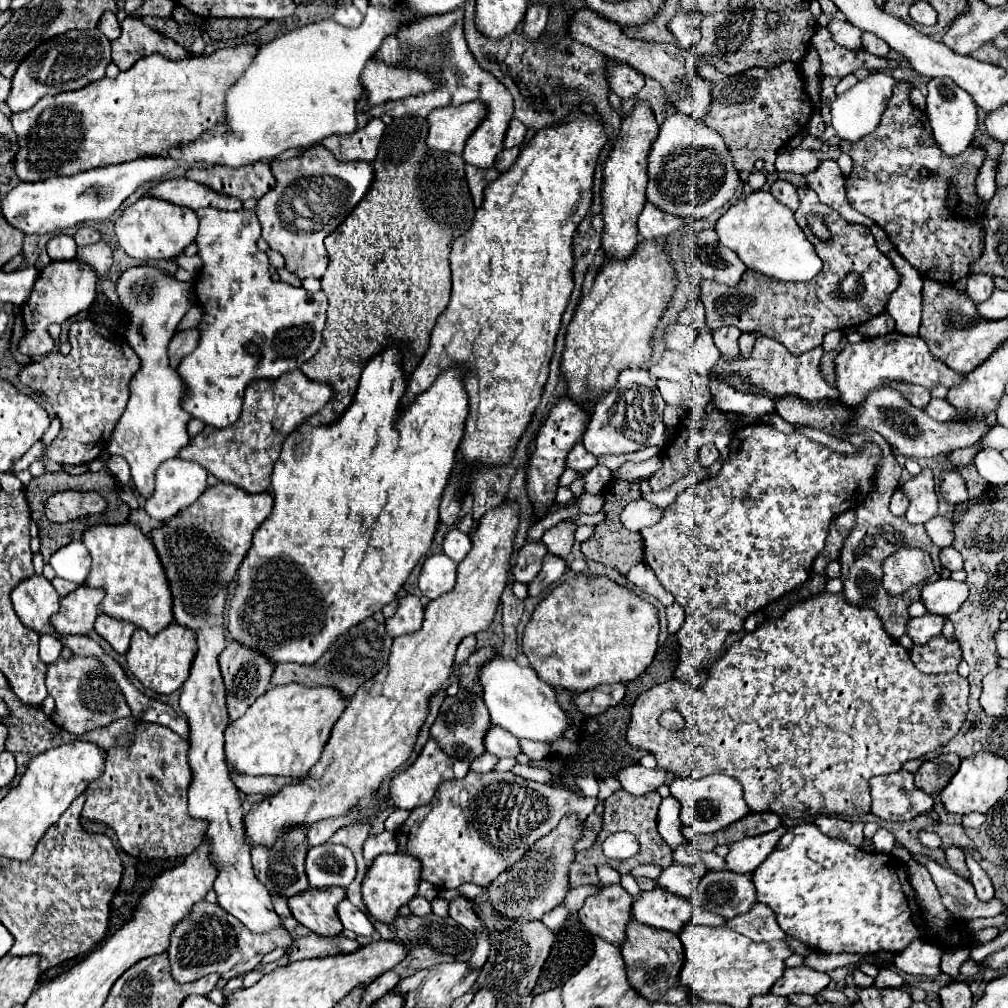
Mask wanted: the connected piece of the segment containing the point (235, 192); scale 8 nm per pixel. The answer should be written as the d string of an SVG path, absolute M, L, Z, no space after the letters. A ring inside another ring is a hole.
M264 162L244 168L228 168L228 166L192 168L188 172L188 178L198 180L226 196L240 198L242 202L248 198L258 200L276 186L276 178L272 176L270 166Z

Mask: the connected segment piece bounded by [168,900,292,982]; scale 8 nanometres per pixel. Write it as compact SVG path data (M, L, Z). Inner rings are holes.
M202 900L196 902L190 916L174 928L172 942L168 948L168 958L176 982L194 982L208 974L218 974L230 980L254 970L264 954L272 952L278 946L288 948L290 942L292 938L286 928L276 928L268 934L254 934L218 904L210 904Z

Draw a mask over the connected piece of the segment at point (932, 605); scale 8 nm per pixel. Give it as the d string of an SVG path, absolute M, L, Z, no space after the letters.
M938 578L934 582L926 582L922 588L922 602L930 614L950 616L954 614L964 600L968 598L968 584L954 582L952 578Z

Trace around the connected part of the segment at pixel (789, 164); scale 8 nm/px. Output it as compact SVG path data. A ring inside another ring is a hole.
M788 150L784 154L778 154L776 158L776 170L778 172L794 172L794 174L808 174L818 168L820 160L810 150Z

